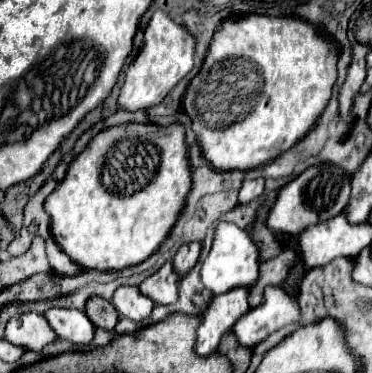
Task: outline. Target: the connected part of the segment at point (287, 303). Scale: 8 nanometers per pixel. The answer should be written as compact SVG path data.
M266 287L264 303L250 309L234 323L232 333L242 347L254 347L270 333L298 321L298 303L280 287Z

